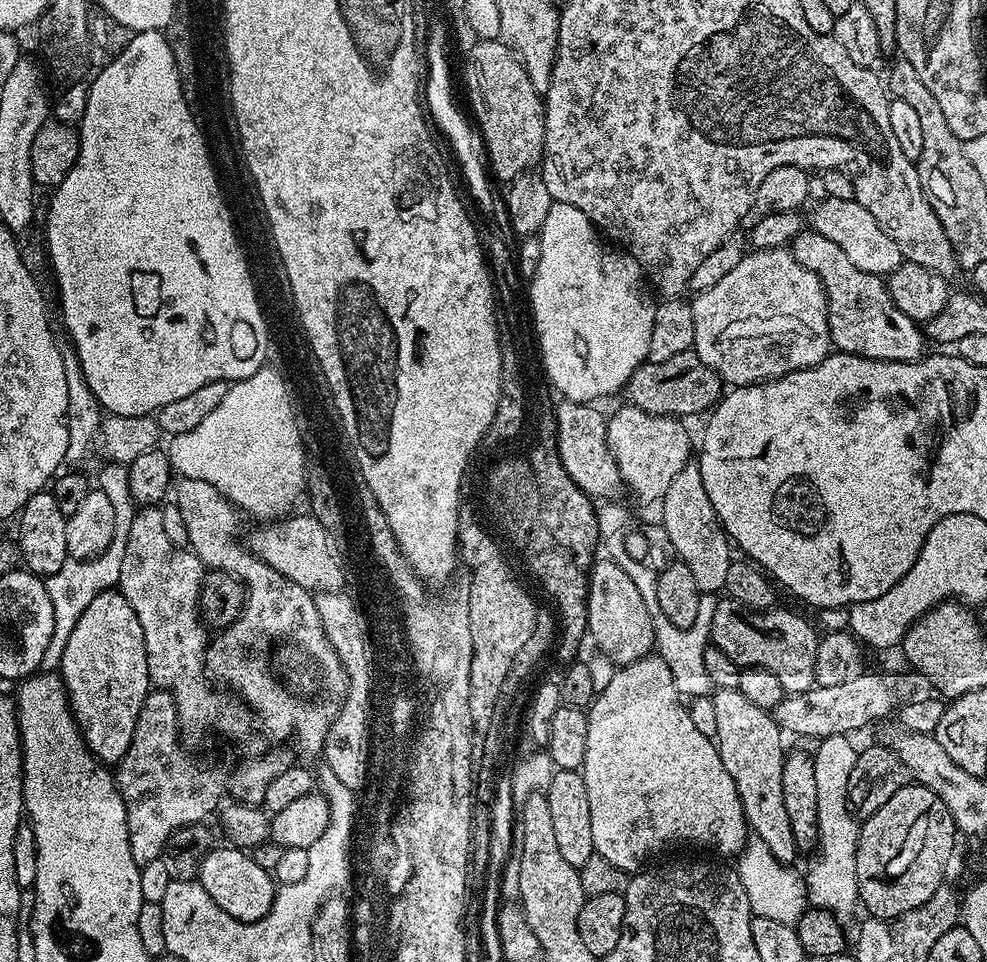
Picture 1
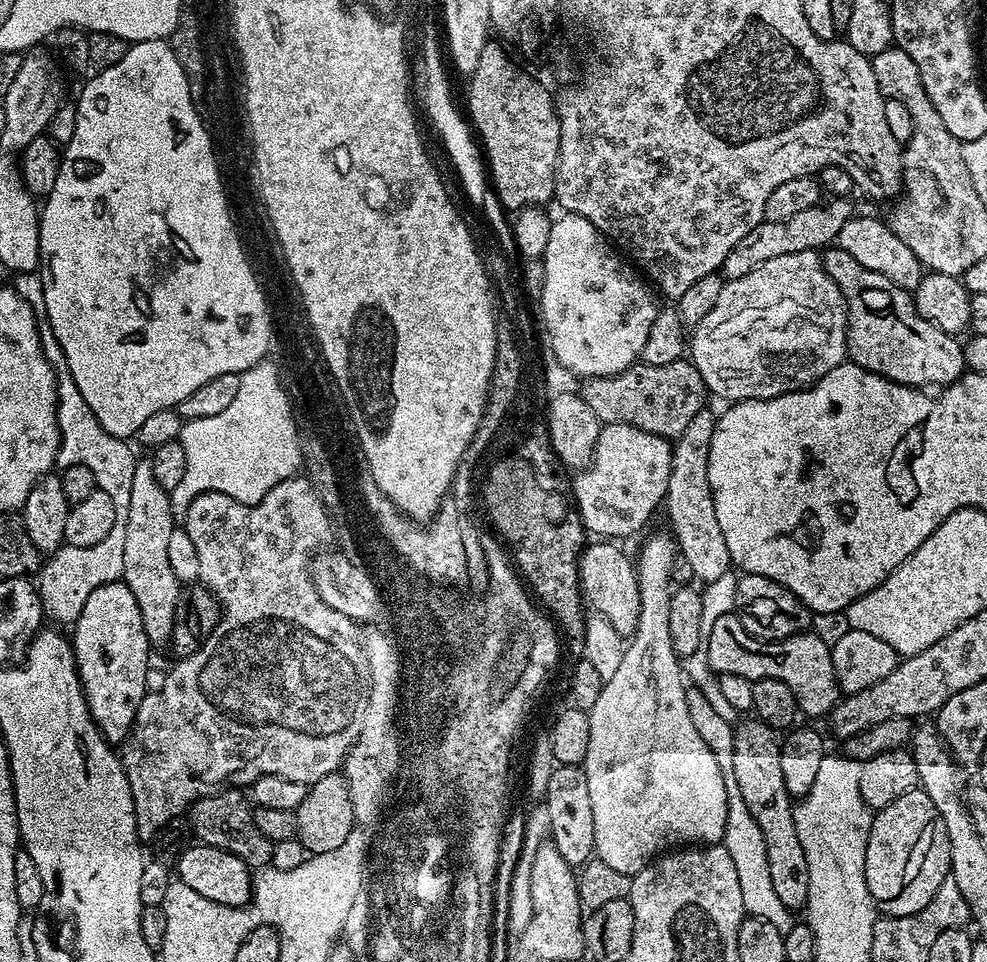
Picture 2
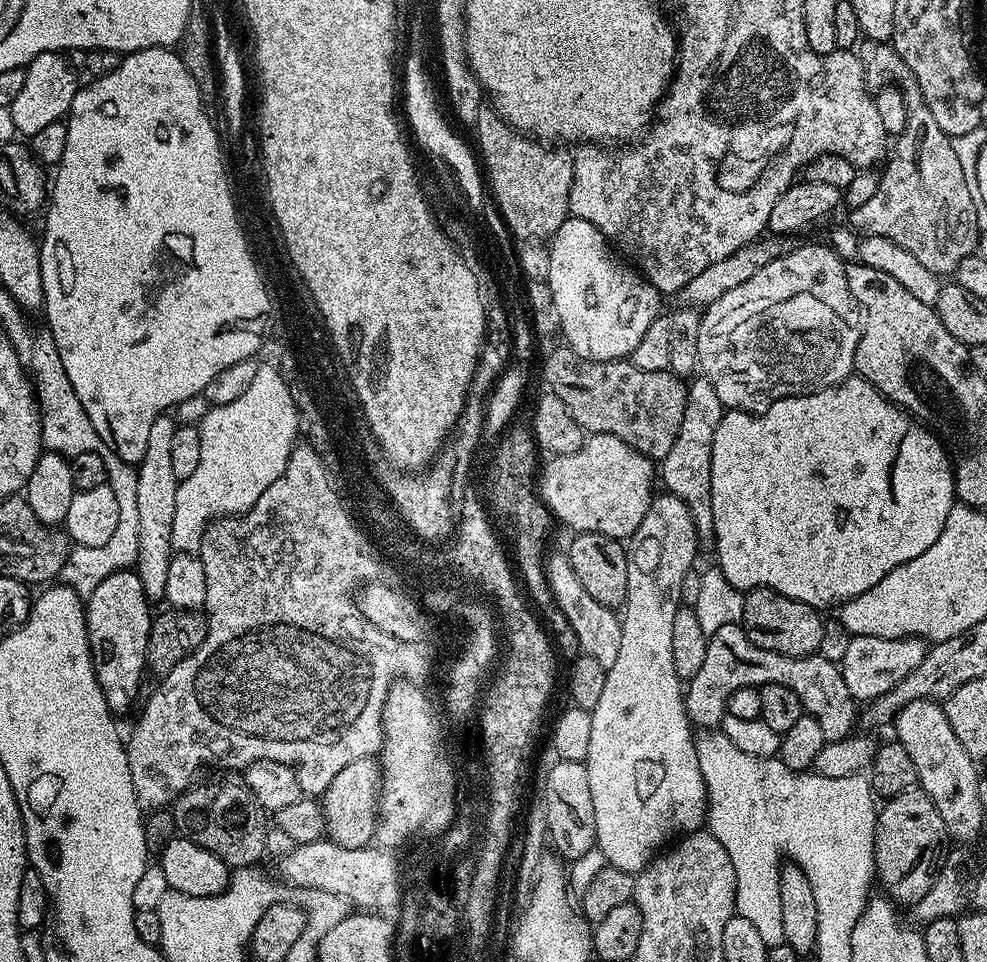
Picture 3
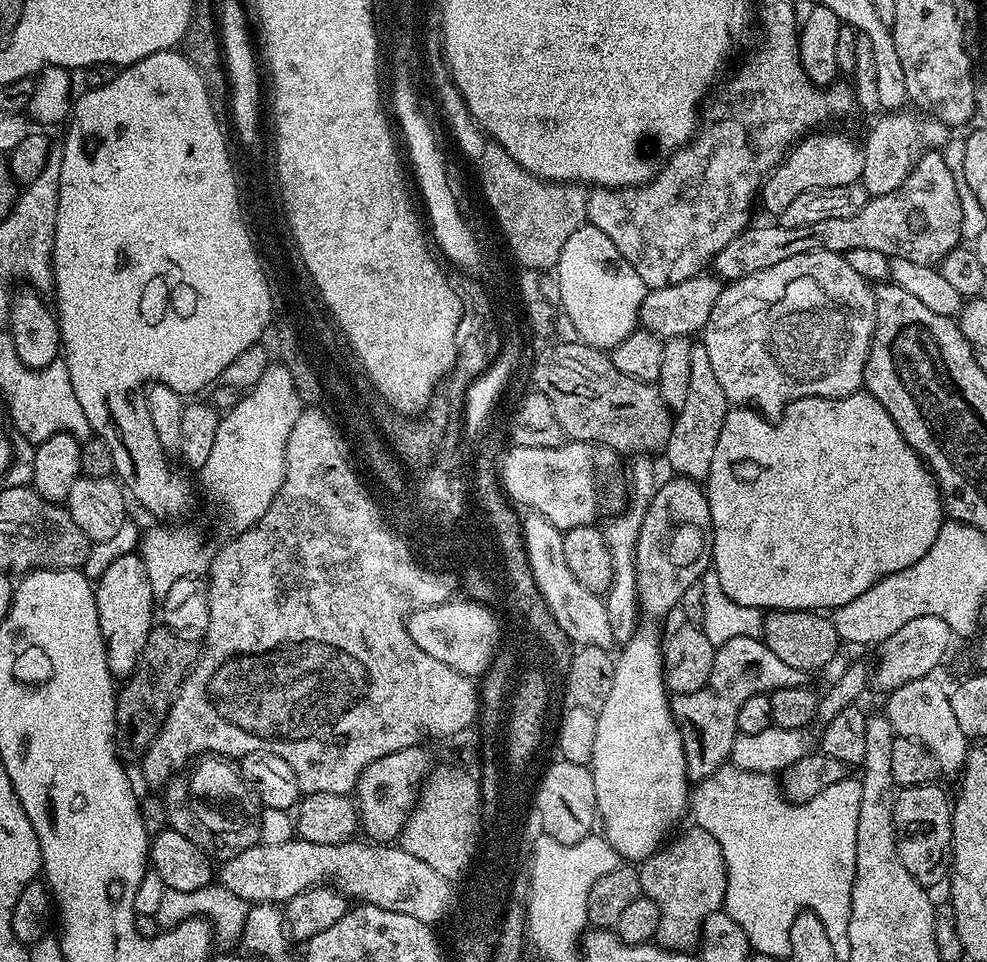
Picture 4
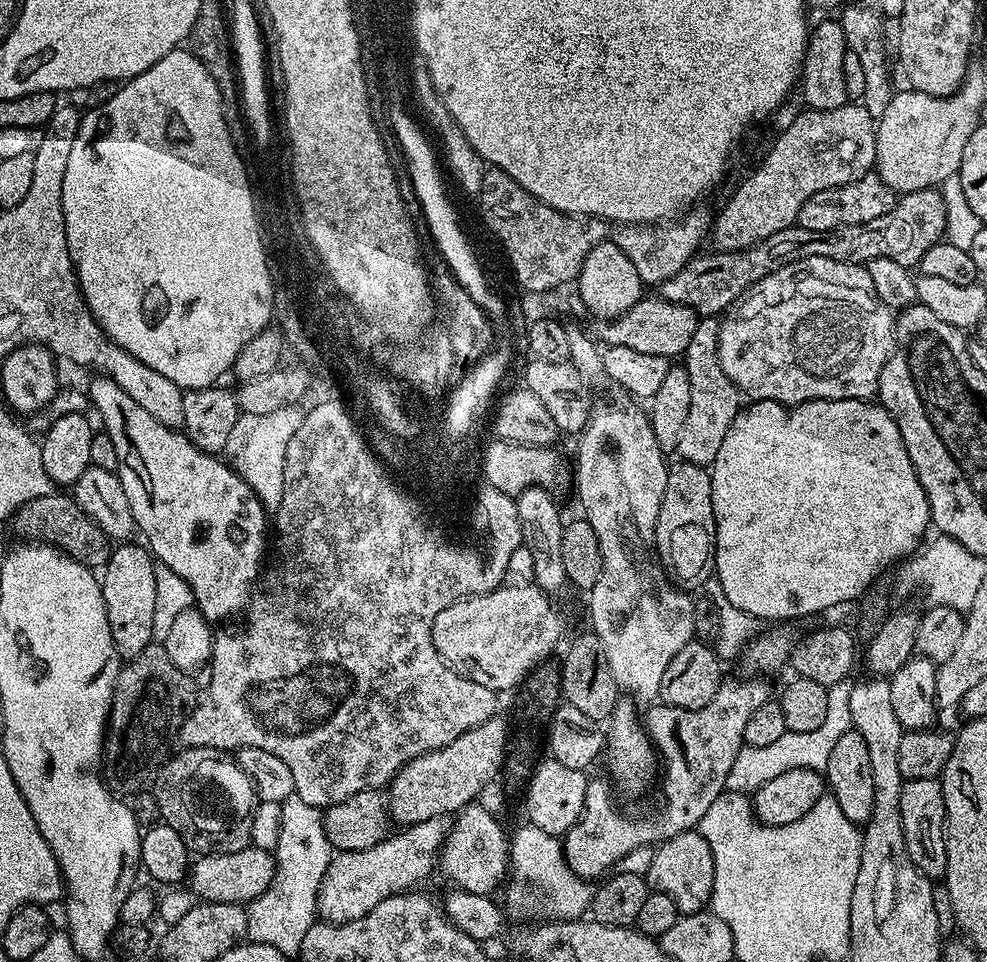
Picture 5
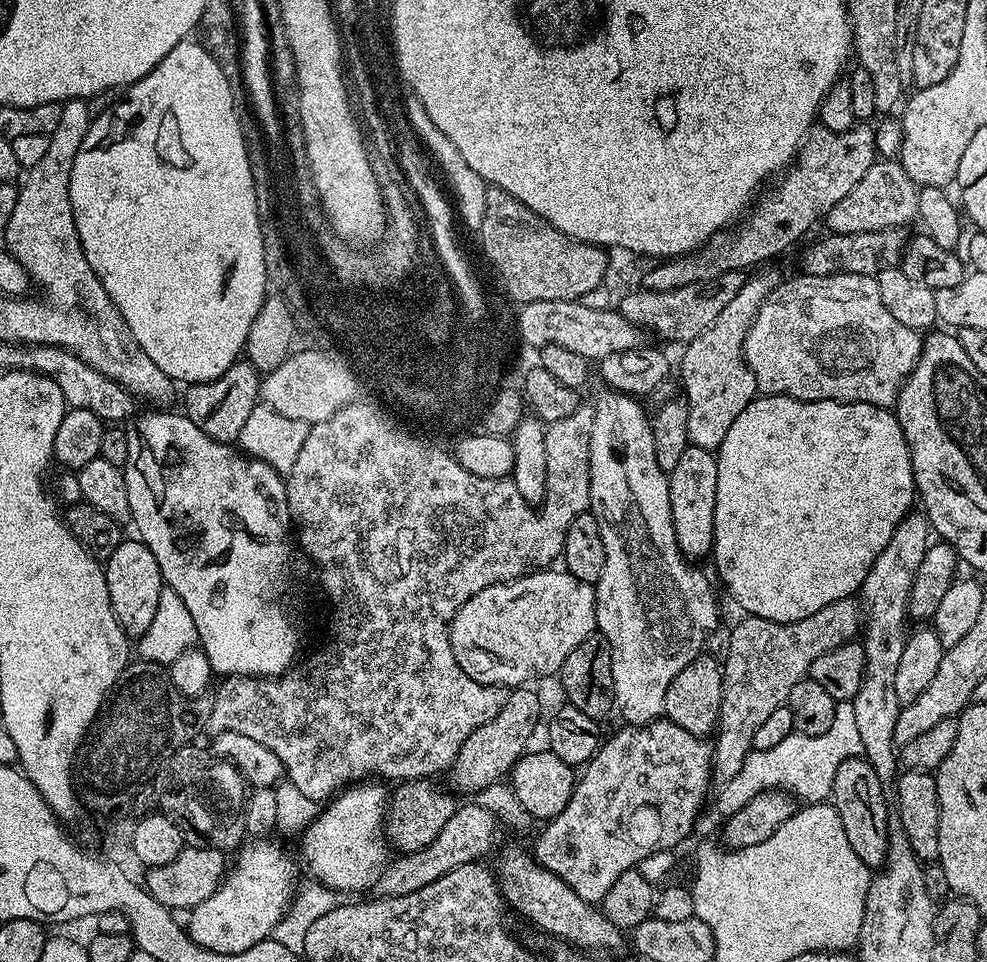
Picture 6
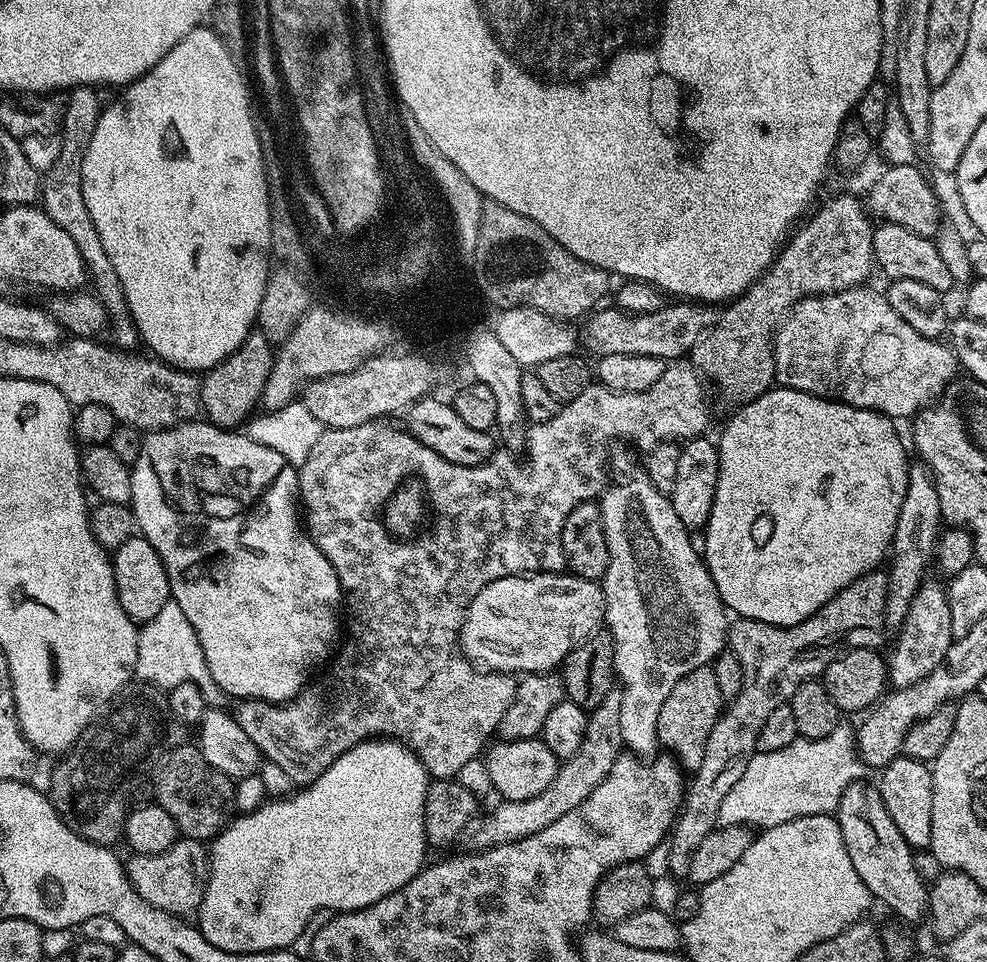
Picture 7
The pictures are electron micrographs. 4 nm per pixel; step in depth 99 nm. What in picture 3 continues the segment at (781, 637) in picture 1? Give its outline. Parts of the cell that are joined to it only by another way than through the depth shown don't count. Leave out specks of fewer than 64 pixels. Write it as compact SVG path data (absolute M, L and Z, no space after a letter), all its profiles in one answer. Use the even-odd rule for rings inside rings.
M739 623L724 625L709 635L706 662L702 662L702 670L687 681L684 708L697 729L712 730L723 721L728 698L734 694L734 690L759 689L761 684L790 686L790 690L798 694L805 713L813 716L818 726L822 726L822 734L827 741L853 735L855 728L852 727L856 720L858 724L858 701L850 694L840 673L839 663L828 661L819 654L798 658L760 649L750 642L747 631Z

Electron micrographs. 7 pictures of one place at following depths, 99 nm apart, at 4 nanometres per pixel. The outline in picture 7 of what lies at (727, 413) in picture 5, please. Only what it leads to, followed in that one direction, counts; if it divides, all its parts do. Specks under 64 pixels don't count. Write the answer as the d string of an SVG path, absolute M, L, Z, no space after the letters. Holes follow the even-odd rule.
M836 196L821 212L814 212L795 229L794 235L780 249L772 265L741 296L731 301L723 309L725 312L721 311L717 315L716 323L702 334L702 338L698 338L698 342L691 350L692 367L709 385L717 384L721 394L726 399L733 400L733 405L743 405L773 387L776 363L772 358L772 341L776 329L782 323L782 318L791 312L795 304L805 296L824 296L828 292L841 292L843 288L863 285L867 281L864 279L874 272L872 255L874 224L865 205L861 201L859 204L852 196Z

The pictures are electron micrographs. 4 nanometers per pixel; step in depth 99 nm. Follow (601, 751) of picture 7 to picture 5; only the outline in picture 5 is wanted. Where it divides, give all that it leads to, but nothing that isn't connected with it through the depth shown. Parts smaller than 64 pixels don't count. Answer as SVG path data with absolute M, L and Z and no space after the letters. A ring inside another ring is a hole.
M439 816L426 822L409 824L397 836L389 835L373 848L357 852L337 851L332 857L328 873L322 878L319 915L329 924L354 922L370 914L378 902L386 902L386 898L415 889L419 885L416 883L426 879L431 874L432 867L437 867L449 831L449 817Z

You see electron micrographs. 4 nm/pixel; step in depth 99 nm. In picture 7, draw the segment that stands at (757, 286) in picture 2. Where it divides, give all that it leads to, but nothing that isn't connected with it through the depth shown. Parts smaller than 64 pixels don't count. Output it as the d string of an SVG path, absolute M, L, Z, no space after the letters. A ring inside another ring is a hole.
M868 287L843 288L841 292L828 292L824 296L805 296L794 305L783 317L772 341L775 383L782 388L822 396L825 400L839 400L841 404L855 408L869 408L884 416L915 417L929 404L935 404L953 383L951 380L958 373L956 355L947 343L918 334L891 309L883 291L875 292Z

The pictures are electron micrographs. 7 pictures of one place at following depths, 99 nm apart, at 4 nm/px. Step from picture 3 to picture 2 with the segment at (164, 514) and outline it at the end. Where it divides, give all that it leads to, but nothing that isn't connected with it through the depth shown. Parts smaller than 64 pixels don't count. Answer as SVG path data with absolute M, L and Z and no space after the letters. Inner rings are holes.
M137 459L134 482L130 486L130 518L126 518L126 566L123 581L134 593L138 610L142 610L142 626L152 646L169 643L172 620L176 617L176 603L180 601L182 591L182 582L170 568L170 558L166 556L166 542L174 527L172 516L172 497L158 482L151 459Z

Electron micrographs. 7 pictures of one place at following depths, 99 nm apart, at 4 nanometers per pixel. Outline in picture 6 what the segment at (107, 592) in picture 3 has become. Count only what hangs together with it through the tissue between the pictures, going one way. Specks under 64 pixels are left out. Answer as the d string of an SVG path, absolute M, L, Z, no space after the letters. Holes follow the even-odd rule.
M125 538L110 554L108 560L103 561L106 590L110 590L110 606L122 626L122 630L129 638L139 638L150 630L150 622L154 622L154 613L158 610L158 594L162 594L165 582L162 570L158 570L158 558L150 554L150 550L139 538Z

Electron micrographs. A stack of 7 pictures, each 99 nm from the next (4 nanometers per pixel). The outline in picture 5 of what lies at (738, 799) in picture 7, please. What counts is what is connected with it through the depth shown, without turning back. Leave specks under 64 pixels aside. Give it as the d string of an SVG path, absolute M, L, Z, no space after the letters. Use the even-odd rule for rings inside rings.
M847 678L827 687L826 719L822 722L822 726L818 726L818 730L806 730L806 734L786 731L782 734L782 738L778 738L767 746L741 748L738 758L734 758L734 766L730 766L727 791L751 794L757 792L762 786L766 786L766 782L770 782L770 778L778 778L778 774L786 774L786 770L795 768L823 770L830 758L830 750L834 750L838 738L853 731L850 718L852 685L853 681Z

